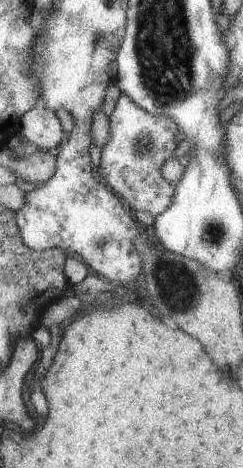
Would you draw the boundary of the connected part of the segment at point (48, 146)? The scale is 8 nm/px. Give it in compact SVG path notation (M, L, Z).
M39 104L19 120L19 131L32 148L51 151L63 140L64 129L53 111Z

